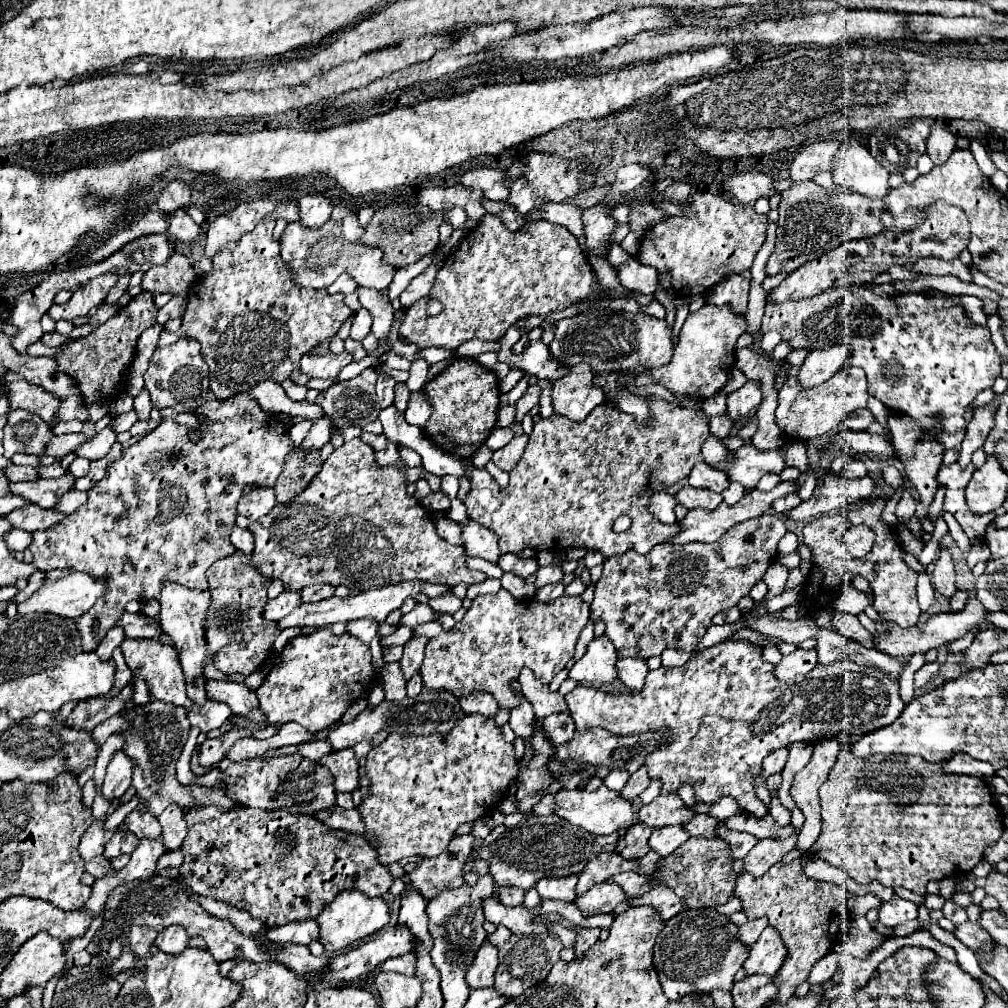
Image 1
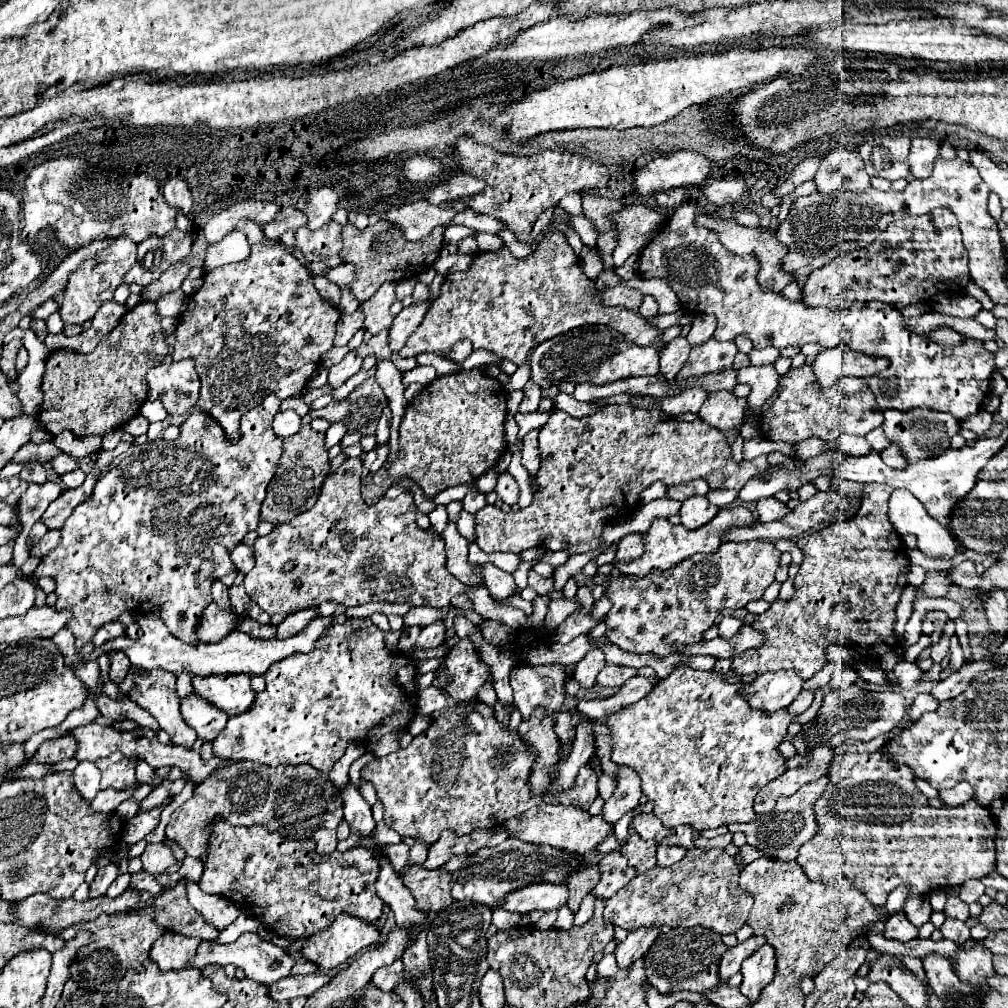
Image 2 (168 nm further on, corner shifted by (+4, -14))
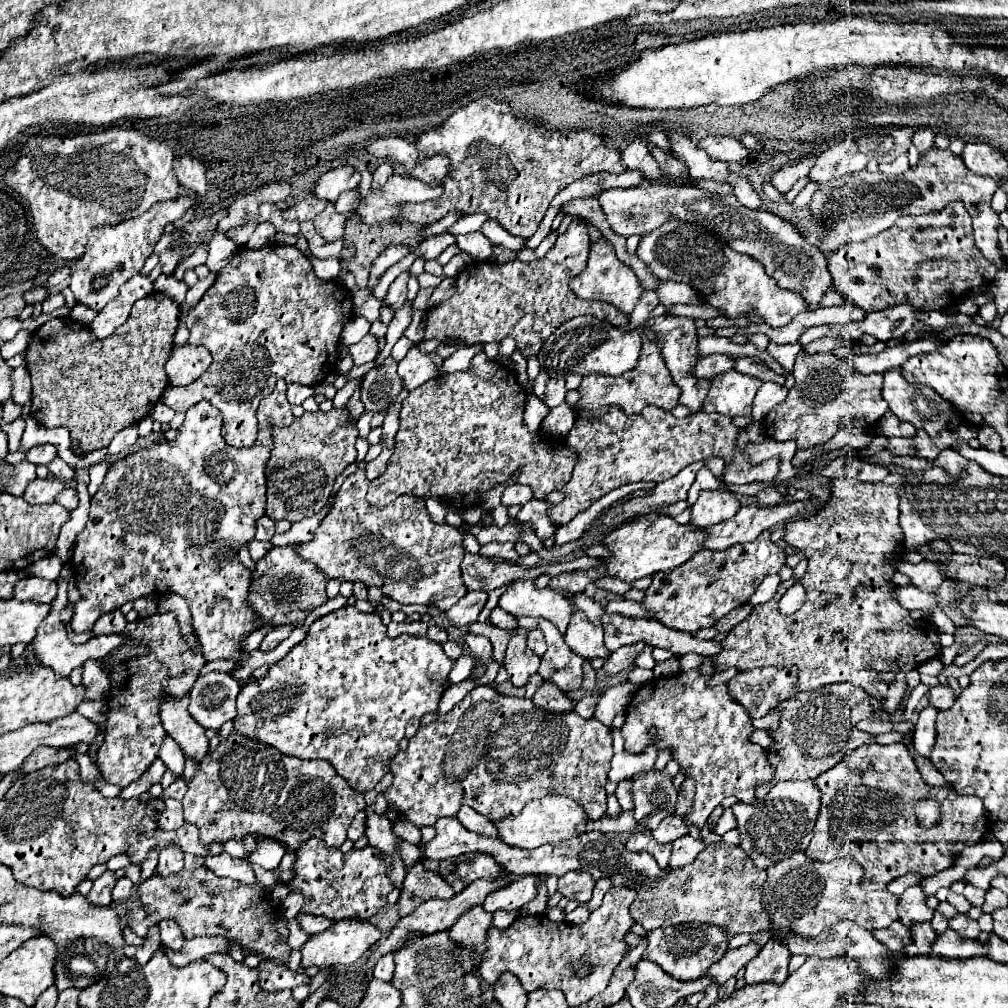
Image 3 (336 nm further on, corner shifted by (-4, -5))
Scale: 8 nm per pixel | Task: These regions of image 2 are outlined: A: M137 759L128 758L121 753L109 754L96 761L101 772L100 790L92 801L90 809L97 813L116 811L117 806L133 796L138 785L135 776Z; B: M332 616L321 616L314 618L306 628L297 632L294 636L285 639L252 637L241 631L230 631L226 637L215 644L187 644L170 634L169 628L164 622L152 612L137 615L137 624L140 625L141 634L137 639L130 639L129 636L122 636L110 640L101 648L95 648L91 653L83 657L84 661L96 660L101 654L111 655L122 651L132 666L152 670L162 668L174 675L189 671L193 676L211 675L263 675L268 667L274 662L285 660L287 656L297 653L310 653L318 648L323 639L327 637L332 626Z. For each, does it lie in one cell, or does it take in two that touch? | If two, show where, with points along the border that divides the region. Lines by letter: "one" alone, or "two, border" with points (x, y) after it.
A: two, border (134, 787), (122, 790), (112, 787), (101, 789)
B: one

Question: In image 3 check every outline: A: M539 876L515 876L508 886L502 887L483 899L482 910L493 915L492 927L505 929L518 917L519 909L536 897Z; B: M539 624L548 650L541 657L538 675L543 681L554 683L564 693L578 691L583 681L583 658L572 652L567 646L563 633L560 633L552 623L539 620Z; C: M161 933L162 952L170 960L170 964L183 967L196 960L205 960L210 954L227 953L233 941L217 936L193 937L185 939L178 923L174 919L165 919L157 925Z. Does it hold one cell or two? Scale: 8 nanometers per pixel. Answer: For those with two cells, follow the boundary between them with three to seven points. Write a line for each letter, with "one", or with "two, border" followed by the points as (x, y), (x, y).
A: two, border (518, 910), (506, 911), (498, 908), (492, 914)
B: one
C: two, border (185, 939), (177, 950), (171, 950), (163, 946)

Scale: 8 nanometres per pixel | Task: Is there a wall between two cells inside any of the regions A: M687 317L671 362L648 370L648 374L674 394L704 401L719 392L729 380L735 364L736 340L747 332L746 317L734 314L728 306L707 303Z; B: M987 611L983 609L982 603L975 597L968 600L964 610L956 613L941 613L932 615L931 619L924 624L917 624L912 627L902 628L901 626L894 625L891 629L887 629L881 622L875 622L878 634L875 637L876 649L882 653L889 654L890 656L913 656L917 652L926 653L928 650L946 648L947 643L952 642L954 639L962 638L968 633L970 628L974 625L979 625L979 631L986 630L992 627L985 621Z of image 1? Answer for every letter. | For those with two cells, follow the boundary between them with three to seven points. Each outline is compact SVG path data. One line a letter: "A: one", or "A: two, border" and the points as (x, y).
A: one
B: one

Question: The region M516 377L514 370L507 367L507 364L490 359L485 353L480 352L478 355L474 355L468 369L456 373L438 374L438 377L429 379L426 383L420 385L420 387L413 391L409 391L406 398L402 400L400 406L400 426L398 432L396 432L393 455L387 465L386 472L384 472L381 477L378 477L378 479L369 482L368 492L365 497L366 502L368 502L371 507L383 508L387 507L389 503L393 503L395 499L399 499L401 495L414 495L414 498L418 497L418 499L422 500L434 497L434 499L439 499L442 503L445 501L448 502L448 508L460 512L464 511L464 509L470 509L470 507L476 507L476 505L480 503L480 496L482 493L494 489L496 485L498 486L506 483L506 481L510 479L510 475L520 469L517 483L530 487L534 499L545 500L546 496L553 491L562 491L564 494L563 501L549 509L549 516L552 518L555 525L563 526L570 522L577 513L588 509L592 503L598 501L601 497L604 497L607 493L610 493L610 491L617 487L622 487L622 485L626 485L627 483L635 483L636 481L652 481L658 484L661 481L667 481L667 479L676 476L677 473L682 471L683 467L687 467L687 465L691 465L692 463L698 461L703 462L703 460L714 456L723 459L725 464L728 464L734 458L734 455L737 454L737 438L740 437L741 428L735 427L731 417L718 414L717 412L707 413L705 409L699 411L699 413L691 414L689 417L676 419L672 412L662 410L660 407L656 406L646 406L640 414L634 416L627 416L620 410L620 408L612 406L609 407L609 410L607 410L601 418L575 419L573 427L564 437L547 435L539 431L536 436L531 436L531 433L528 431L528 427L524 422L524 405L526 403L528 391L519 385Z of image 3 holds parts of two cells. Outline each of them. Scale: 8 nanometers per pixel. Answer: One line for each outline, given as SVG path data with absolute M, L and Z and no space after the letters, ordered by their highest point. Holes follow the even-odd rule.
M480 352L474 355L468 369L438 374L438 377L409 391L400 406L400 426L396 432L393 455L386 472L369 482L366 502L371 507L383 508L401 495L414 495L414 498L422 500L434 497L442 503L448 502L448 508L460 512L476 507L482 493L506 483L518 469L520 475L517 483L530 487L534 499L545 500L548 494L561 490L570 481L579 456L565 445L564 437L539 431L536 436L531 436L524 422L528 391L519 385L516 377L514 370L507 367L507 364L490 359Z
M612 406L601 418L575 419L573 427L564 438L565 445L576 452L579 460L574 466L570 481L561 489L563 501L549 509L549 516L555 525L563 526L577 513L588 509L592 503L613 489L627 483L652 481L658 484L676 476L683 467L698 461L703 462L712 456L723 459L728 464L737 454L737 438L740 437L740 432L741 428L735 427L731 417L717 412L707 413L705 409L689 417L676 419L672 412L656 406L646 406L640 414L634 416L627 416L620 408Z

